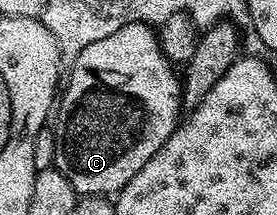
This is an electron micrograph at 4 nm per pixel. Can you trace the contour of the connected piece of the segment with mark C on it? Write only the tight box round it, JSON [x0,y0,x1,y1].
[54,23,182,197]

